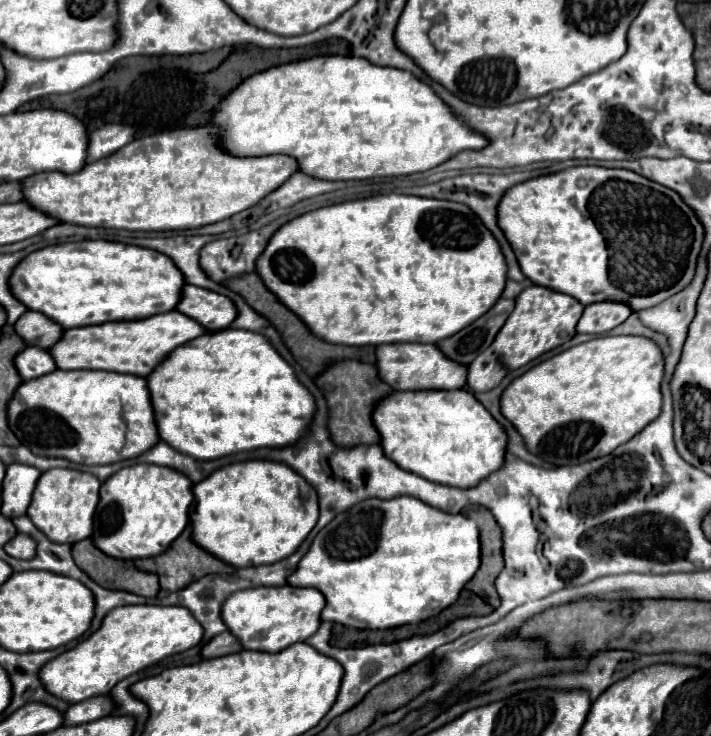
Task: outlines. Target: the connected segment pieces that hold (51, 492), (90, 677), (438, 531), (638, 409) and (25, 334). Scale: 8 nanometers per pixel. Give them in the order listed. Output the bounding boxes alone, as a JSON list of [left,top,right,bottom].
[[28,468,100,542],[40,606,204,704],[288,496,480,630],[500,336,664,464],[14,310,64,348]]

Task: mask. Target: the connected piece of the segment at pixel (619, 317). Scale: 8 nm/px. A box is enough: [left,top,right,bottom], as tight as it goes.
[578,302,632,334]

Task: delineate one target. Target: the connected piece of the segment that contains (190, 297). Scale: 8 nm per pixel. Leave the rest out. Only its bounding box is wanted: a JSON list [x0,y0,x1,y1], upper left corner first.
[176,284,238,332]

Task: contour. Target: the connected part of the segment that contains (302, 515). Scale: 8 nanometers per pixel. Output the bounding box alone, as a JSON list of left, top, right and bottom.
[190,460,318,566]

